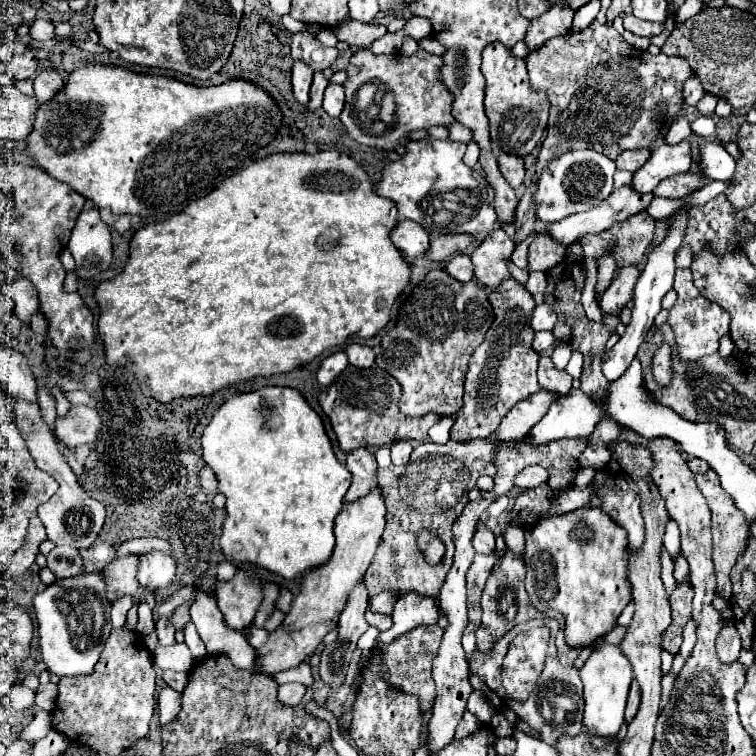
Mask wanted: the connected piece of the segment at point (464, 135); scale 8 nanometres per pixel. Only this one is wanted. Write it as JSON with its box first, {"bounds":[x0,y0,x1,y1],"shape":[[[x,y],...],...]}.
{"bounds":[450,123,472,143],"shape":[[[454,123],[452,129],[450,129],[450,137],[454,141],[460,141],[460,143],[470,143],[472,141],[472,131],[468,131],[468,127],[464,127],[460,123]]]}

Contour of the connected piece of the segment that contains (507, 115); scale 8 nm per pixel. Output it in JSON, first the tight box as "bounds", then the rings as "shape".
{"bounds":[482,43,550,155],"shape":[[[492,43],[482,51],[482,75],[486,79],[486,117],[490,121],[490,139],[504,153],[528,155],[538,145],[548,123],[550,103],[544,93],[528,87],[526,61],[514,57],[502,43]]]}

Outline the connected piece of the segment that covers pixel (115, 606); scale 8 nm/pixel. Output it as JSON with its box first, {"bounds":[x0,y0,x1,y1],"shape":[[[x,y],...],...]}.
{"bounds":[112,597,132,627],"shape":[[[128,597],[116,599],[116,601],[112,603],[112,625],[114,625],[114,627],[124,627],[124,623],[126,623],[126,613],[128,613],[130,605],[132,605],[132,601],[130,601]]]}

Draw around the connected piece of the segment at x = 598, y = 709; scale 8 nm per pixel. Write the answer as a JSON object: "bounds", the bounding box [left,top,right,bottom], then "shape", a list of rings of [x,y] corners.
{"bounds":[580,643,632,735],"shape":[[[600,643],[596,651],[588,657],[584,667],[580,669],[580,679],[584,683],[584,731],[588,735],[616,735],[624,721],[624,707],[628,689],[632,683],[632,667],[620,647]]]}

